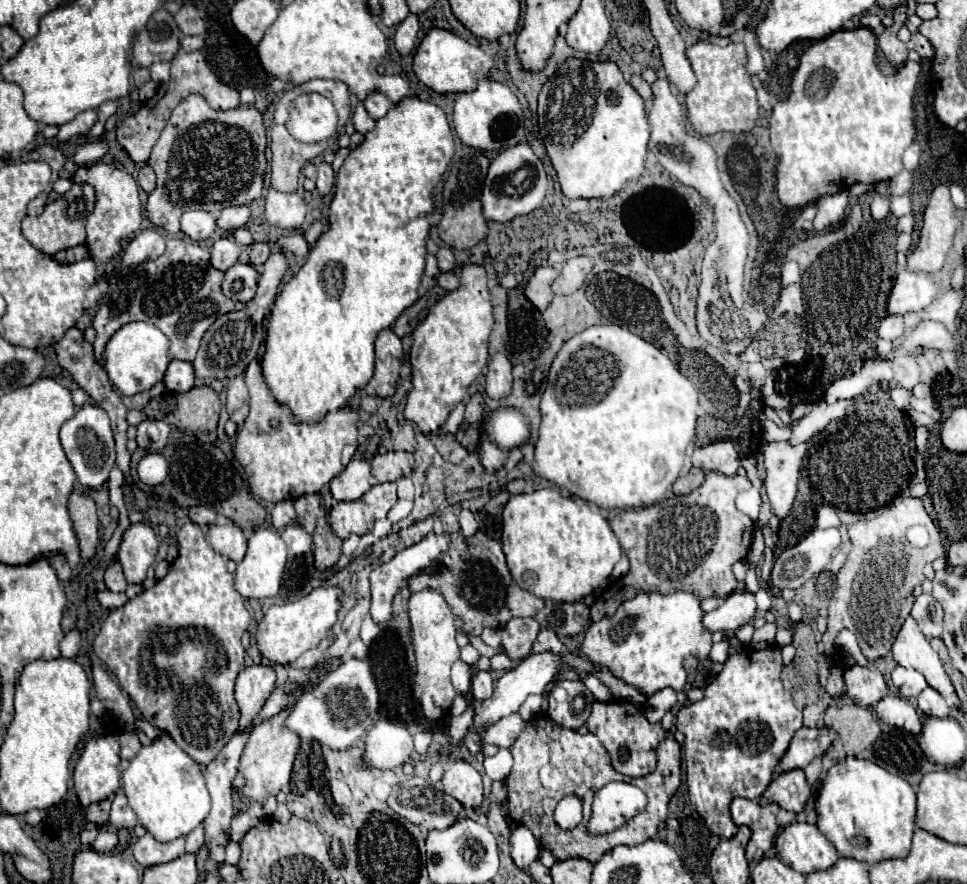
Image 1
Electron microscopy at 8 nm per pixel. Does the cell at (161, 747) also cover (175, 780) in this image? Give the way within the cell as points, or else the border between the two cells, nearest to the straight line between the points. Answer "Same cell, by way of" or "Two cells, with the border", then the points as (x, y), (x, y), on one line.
Same cell, by way of (165, 764)

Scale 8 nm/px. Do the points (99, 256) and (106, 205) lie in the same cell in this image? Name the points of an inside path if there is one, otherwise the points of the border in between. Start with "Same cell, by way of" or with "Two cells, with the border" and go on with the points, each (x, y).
Same cell, by way of (93, 246), (91, 235)

